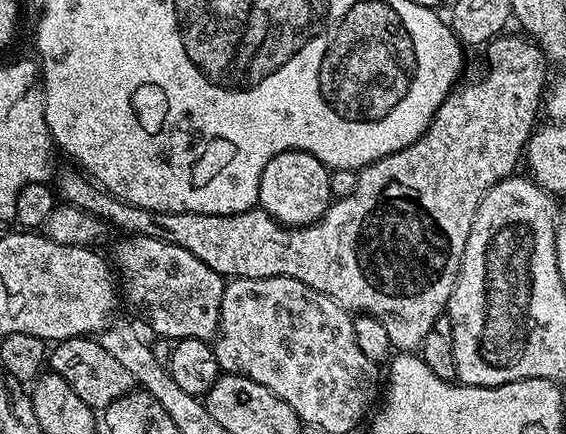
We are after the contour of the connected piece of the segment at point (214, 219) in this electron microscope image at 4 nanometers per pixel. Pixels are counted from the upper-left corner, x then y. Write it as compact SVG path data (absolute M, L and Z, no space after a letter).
M501 34L487 45L486 51L488 51L489 68L481 74L480 80L472 80L469 84L461 83L459 87L453 90L444 99L442 106L438 106L436 116L432 120L432 125L409 148L398 150L386 158L376 160L374 163L367 164L366 167L359 169L360 177L358 178L358 186L354 186L354 194L350 194L341 200L333 199L332 203L329 204L322 214L322 218L314 221L312 224L306 224L303 227L289 227L286 224L280 224L269 212L264 211L259 206L248 208L238 214L226 214L225 216L222 214L198 214L197 212L159 212L158 210L146 210L142 206L134 206L130 202L120 200L116 196L105 192L103 188L93 183L80 170L62 173L57 178L56 184L54 183L55 191L63 203L73 204L90 214L94 214L99 220L103 220L105 225L112 227L113 224L114 227L121 228L121 233L133 236L149 236L150 238L161 239L162 242L182 246L183 249L194 254L195 258L201 259L206 266L210 266L218 275L225 278L278 278L279 276L298 278L298 282L306 282L306 286L310 286L314 290L326 294L334 302L338 302L342 307L348 309L349 313L378 318L378 322L382 322L382 326L386 326L386 334L390 334L390 342L393 349L419 349L422 338L426 336L427 331L430 330L430 326L434 324L438 317L445 315L448 299L456 285L456 276L460 272L460 263L464 257L466 238L470 238L470 226L474 226L474 218L476 217L476 211L482 202L482 198L498 181L505 180L507 176L513 175L517 171L516 163L519 160L521 163L528 146L528 138L537 127L538 121L536 121L536 115L541 115L542 112L542 97L546 92L544 79L548 76L548 68L550 69L549 61L546 59L542 49L529 39L527 35L508 35Z

